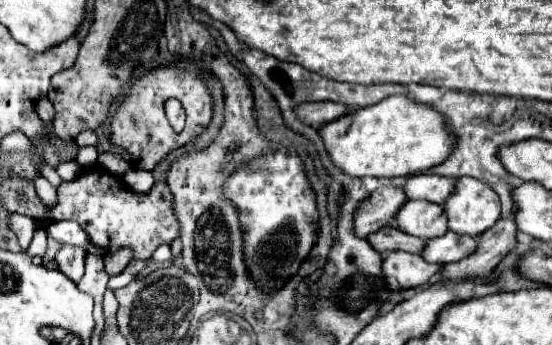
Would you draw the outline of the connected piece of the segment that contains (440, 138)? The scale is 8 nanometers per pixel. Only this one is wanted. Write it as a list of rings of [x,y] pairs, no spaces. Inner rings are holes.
[[[388,96],[378,104],[348,112],[318,130],[328,156],[348,176],[396,178],[410,176],[446,160],[452,150],[452,134],[446,120],[430,106],[406,96]]]

